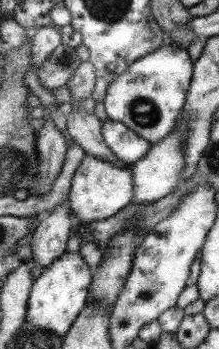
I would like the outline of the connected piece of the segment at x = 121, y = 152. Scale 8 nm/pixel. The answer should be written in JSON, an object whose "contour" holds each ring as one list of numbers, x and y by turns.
{"contour":[[104,120,103,140,110,147,114,156,130,166,136,164,147,155,152,143,140,139,136,133,132,133,128,127,114,120]]}

